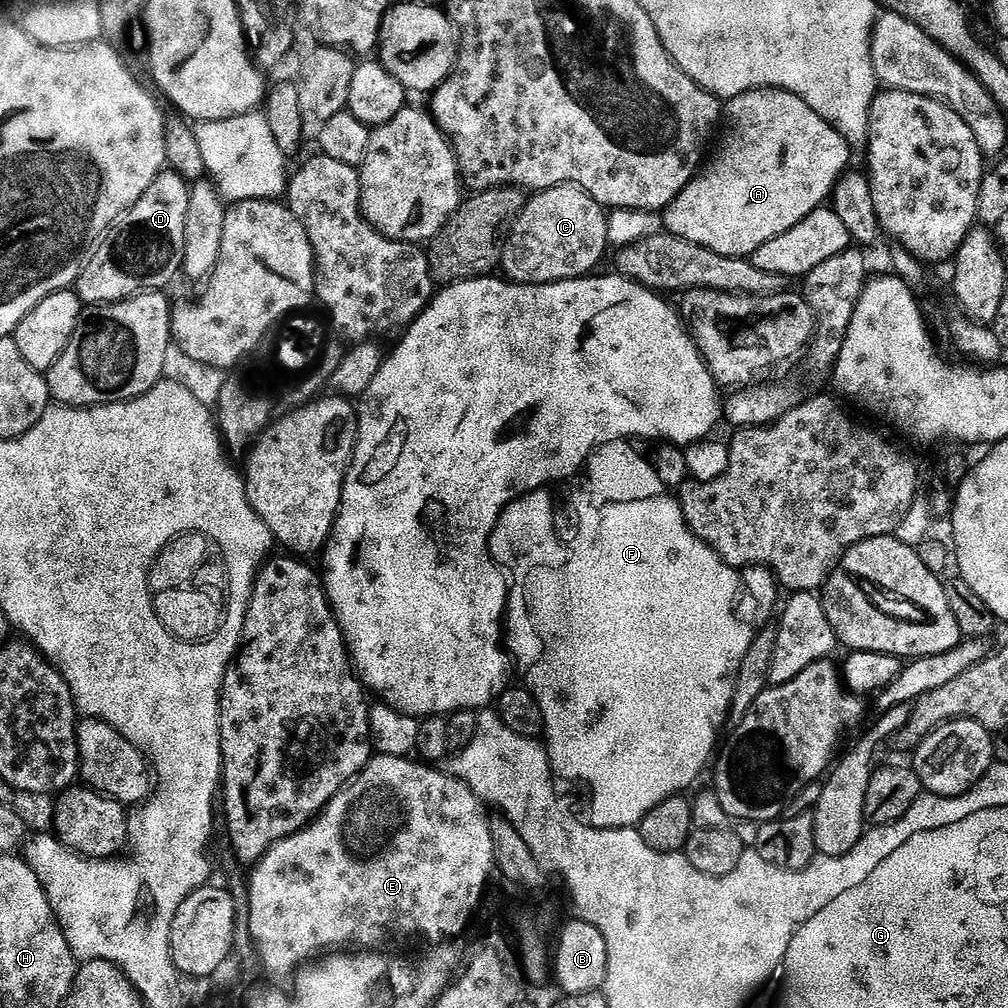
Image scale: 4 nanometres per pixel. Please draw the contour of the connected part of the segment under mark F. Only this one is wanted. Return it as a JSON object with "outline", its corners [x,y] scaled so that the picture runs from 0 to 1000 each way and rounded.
{"outline":[[[577,468],[571,476],[573,480],[567,486],[567,504],[560,504],[560,508],[563,508],[563,516],[560,516],[560,508],[556,508],[556,504],[548,504],[548,492],[540,492],[540,488],[525,492],[516,500],[504,504],[504,512],[496,516],[496,524],[492,524],[492,532],[488,535],[488,548],[492,548],[496,556],[512,560],[512,591],[508,591],[508,643],[512,643],[510,659],[516,662],[520,670],[519,682],[527,685],[538,704],[538,730],[549,766],[557,775],[560,773],[563,778],[579,781],[583,789],[581,813],[587,819],[626,821],[634,818],[636,812],[659,793],[682,787],[682,782],[693,772],[694,765],[701,758],[703,761],[715,733],[714,721],[718,713],[723,713],[726,705],[730,670],[736,661],[736,653],[740,653],[740,645],[744,645],[748,627],[726,608],[730,586],[736,583],[731,564],[723,562],[699,536],[693,536],[685,527],[674,495],[667,493],[666,496],[666,491],[660,487],[655,492],[629,496],[622,492],[617,496],[595,498],[587,490],[587,480],[577,472]]]}

